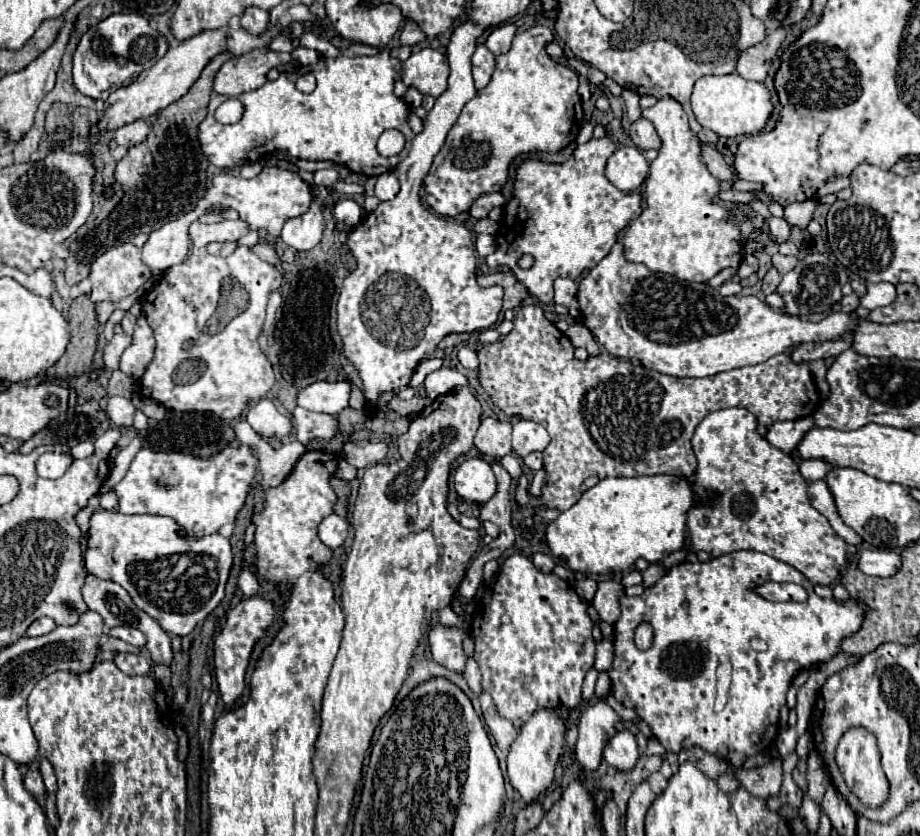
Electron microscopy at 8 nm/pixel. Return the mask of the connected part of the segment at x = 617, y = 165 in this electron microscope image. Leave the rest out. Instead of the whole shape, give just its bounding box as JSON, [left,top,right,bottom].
[605,146,649,192]

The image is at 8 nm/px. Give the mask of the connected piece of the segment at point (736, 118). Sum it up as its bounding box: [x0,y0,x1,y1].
[691,72,773,138]

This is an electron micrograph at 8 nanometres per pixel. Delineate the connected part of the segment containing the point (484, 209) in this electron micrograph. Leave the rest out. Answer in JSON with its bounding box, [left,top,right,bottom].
[469,192,507,218]

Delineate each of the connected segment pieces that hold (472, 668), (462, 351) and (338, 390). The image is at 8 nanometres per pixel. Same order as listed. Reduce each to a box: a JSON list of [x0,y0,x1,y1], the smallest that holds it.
[[463,658,481,696],[457,348,477,368],[295,382,349,414]]

